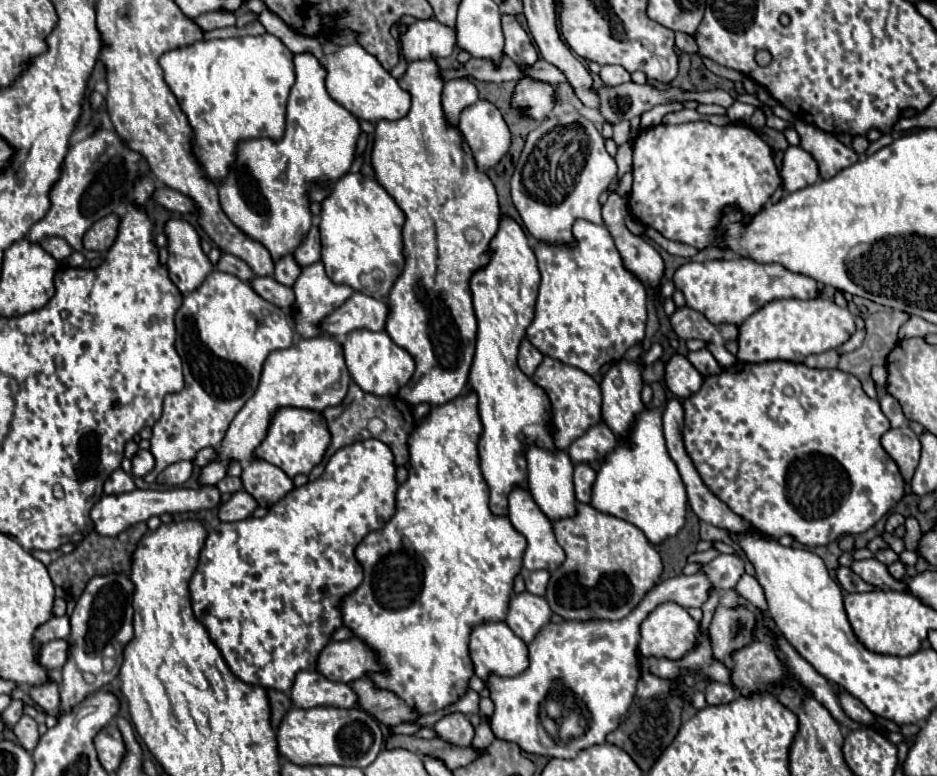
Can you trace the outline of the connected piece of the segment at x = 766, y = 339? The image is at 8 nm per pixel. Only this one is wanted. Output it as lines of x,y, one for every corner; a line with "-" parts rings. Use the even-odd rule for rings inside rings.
773,300
759,308
739,326
739,362
767,362
789,360
803,362
809,354
821,354
825,350
839,348
855,332
853,314
847,308
837,306
833,300

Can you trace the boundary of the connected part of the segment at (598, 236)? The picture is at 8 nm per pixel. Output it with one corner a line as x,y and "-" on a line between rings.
577,220
573,224
573,236
577,240
573,248
551,244
539,244
535,248
541,288
527,338
541,354
593,376
605,362
621,358
631,346
643,340
647,294
643,282
623,266
607,228

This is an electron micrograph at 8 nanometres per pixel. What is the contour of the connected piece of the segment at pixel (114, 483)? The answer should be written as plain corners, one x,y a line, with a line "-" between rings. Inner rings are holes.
121,468
115,470
111,474
111,478
107,480
105,484
105,494
123,494
123,492
131,492
135,490
135,484
133,484
133,478
129,474
125,474

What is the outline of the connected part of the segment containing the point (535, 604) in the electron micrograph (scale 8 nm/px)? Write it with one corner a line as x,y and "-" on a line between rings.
523,592
519,596
511,596
509,614
505,622
521,640
529,644
543,626
551,624
551,614
553,612
545,598

